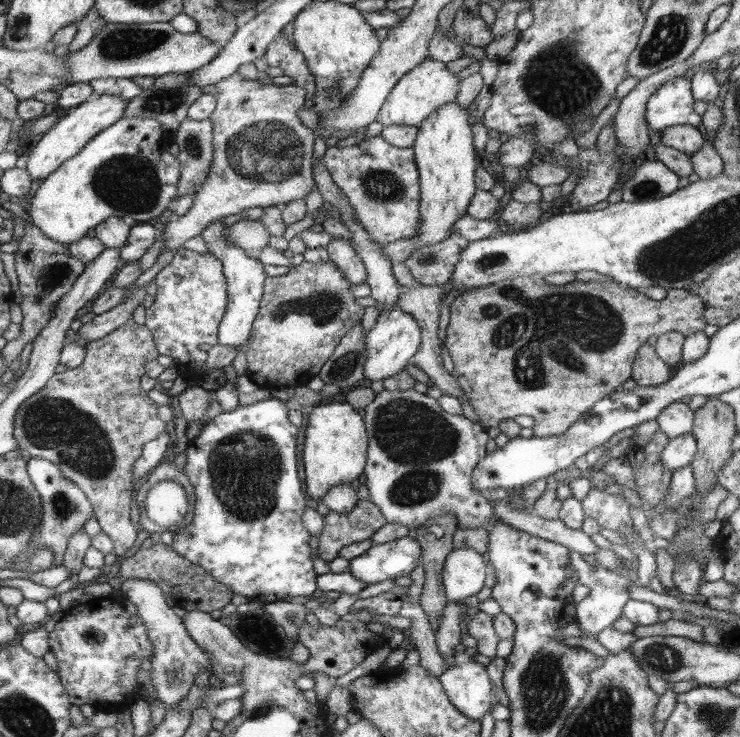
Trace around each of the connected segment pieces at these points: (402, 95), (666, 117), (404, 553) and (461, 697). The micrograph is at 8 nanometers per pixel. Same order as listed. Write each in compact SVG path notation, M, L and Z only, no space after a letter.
M426 59L418 67L404 75L389 95L379 112L377 122L384 127L394 124L420 127L440 107L458 98L460 80L458 76L446 69L446 63L439 60Z
M677 76L658 88L647 100L645 119L651 132L678 124L699 126L702 117L694 112L691 80Z
M412 537L372 545L362 556L349 560L349 574L360 582L378 584L382 580L409 575L422 556L422 548Z
M465 657L438 677L451 703L472 720L481 721L490 710L492 690L486 669L481 663Z

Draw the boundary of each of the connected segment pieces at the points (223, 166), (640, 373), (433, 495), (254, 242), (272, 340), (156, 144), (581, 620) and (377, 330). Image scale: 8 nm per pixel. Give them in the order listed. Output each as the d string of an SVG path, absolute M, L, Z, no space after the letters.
M236 72L216 84L204 86L202 90L215 96L217 100L216 108L209 118L214 125L215 159L212 160L212 168L208 171L200 190L195 192L188 212L165 224L163 252L180 247L186 240L202 234L203 230L213 222L223 220L232 214L241 214L246 208L278 207L300 198L305 199L314 188L318 187L311 168L317 134L308 126L304 126L297 115L298 109L303 108L307 103L307 89L294 84L285 86L265 84L262 79L252 81Z
M643 344L634 362L634 374L631 376L637 385L656 387L670 380L670 366L655 351L655 346Z
M384 389L364 409L363 418L367 422L370 438L367 471L364 472L366 488L370 492L370 501L382 510L388 523L403 524L415 529L438 515L454 513L462 527L490 526L488 522L494 516L494 510L487 496L475 491L472 478L477 464L488 456L488 444L494 443L492 432L488 432L489 428L476 424L476 420L468 420L468 416L444 412L438 400L413 389Z
M240 219L225 230L225 239L243 248L252 257L258 257L270 242L268 229L261 219Z
M330 260L316 264L313 262L302 261L300 265L293 265L286 275L276 277L269 276L265 283L265 294L263 295L263 300L260 303L259 314L256 315L254 322L254 337L252 338L252 341L250 341L248 351L246 352L248 370L245 373L245 376L248 376L250 380L253 380L253 382L258 384L260 388L264 388L273 394L282 395L282 392L287 387L306 386L311 378L320 376L324 364L326 364L334 355L335 348L339 346L345 338L345 335L348 334L348 331L362 321L364 309L364 307L356 303L356 296L352 294L352 284L351 281L348 280L348 276L345 276L343 270L336 263Z
M124 116L96 135L74 159L66 161L60 169L42 180L43 183L30 200L31 207L26 210L33 225L47 238L69 246L84 238L84 232L98 227L111 216L131 218L131 223L148 223L152 218L160 216L168 202L177 198L179 190L176 190L176 185L182 176L179 160L168 152L168 148L174 144L173 140L174 133L170 134L170 129L164 128L159 120L144 116Z
M571 550L571 560L575 573L578 575L579 583L590 588L588 596L577 603L576 623L583 628L583 634L577 638L597 638L599 632L608 628L624 614L624 608L631 599L629 588L633 582L624 575L604 569L600 564L593 567L587 560L582 559L579 552L574 550Z
M394 308L380 314L365 338L364 377L371 383L384 380L406 370L408 362L422 346L422 326L414 316Z

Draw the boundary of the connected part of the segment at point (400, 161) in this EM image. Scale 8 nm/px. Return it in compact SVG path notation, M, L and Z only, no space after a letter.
M381 135L365 137L360 143L353 146L326 149L321 159L330 172L334 182L345 192L348 202L355 210L356 220L371 232L372 238L379 244L388 244L397 240L412 238L419 228L422 214L419 204L422 202L422 185L419 182L418 163L415 161L415 152L410 148L396 148Z

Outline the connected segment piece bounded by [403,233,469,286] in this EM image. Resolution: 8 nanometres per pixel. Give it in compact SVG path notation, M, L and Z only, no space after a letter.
M452 233L443 242L414 250L403 263L422 286L442 286L449 282L468 243L461 234Z

